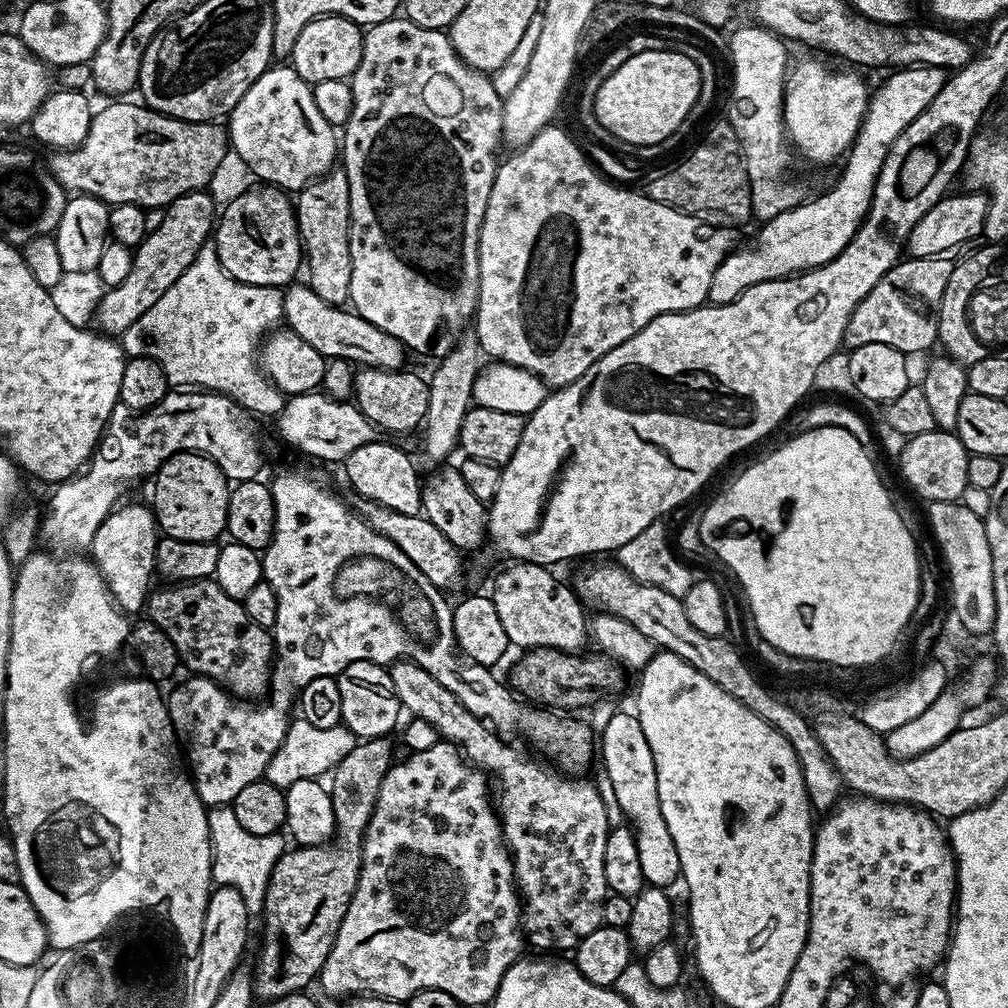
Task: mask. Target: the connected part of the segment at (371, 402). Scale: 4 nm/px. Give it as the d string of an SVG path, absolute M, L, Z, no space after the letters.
M359 367L355 373L354 402L360 412L381 431L400 434L419 429L429 410L428 380L409 370L386 371L381 368Z

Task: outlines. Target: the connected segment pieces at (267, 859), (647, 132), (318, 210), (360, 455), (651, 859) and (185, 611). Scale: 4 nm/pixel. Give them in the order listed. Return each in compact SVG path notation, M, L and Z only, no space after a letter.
M230 806L208 808L208 829L212 847L212 878L221 887L238 890L246 903L249 917L259 917L264 910L265 895L271 872L279 858L286 851L285 837L280 832L259 836L245 830Z
M650 50L634 54L600 84L596 92L596 117L614 138L634 146L653 146L682 126L700 96L698 66L686 54Z
M333 167L332 171L304 185L299 189L297 196L300 197L295 197L294 207L302 252L306 257L306 272L308 268L306 283L314 290L314 294L318 294L318 298L337 306L347 305L350 294L350 182L343 167Z
M373 442L358 446L354 454L343 461L342 468L357 492L357 497L373 500L387 508L396 508L400 512L419 513L422 508L422 479L416 473L412 460L400 448L392 444Z
M618 710L610 719L606 730L600 735L600 759L604 762L604 770L610 782L612 794L634 833L636 850L640 859L640 867L645 883L649 887L669 889L675 881L679 881L681 863L678 862L678 850L674 840L670 838L670 830L666 827L666 820L662 816L661 803L658 802L657 770L654 768L654 758L650 753L650 744L646 741L646 734L642 731L639 717L624 710Z
M215 579L176 582L164 587L168 588L158 590L156 588L149 595L146 616L159 628L166 630L166 638L174 642L176 652L180 655L180 664L188 667L189 673L210 678L237 698L263 697L269 691L270 677L274 667L274 641L271 631L255 624L246 614L243 603L230 598L230 594L226 594L216 585Z

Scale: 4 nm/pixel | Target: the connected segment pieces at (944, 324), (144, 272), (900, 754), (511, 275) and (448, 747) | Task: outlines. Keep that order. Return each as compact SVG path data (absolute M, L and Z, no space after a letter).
M985 243L985 248L980 248L977 252L969 254L965 260L962 258L956 260L954 270L950 270L950 279L946 281L946 291L942 293L942 302L938 306L938 334L936 335L939 347L952 359L965 366L979 362L990 354L989 345L974 334L968 307L972 305L974 297L977 295L976 287L983 282L991 270L992 264L1000 260L1000 252L995 243Z
M207 191L182 194L182 198L163 211L158 230L145 236L133 251L130 274L126 274L122 283L109 287L96 308L95 327L113 338L134 326L134 322L138 322L138 318L142 318L142 314L146 314L146 310L150 310L150 306L154 306L154 302L158 302L158 298L162 298L162 294L182 278L190 262L194 262L202 246L209 243L213 235L218 208Z
M980 656L972 665L968 664L968 677L961 684L949 683L948 687L942 690L942 694L934 698L932 705L922 710L922 714L918 714L918 718L906 722L906 726L898 726L898 730L887 733L888 751L899 759L908 760L912 756L928 752L938 746L938 742L950 738L950 734L954 734L956 729L965 723L964 712L970 711L971 708L979 709L995 693L998 664L989 656Z
M549 126L536 135L536 137L525 144L522 148L517 148L511 153L512 157L508 161L501 163L496 169L496 177L494 178L494 186L490 190L490 202L486 202L486 214L482 222L482 230L480 231L480 293L478 294L478 302L476 303L476 315L474 317L474 335L480 344L481 353L485 357L491 358L493 361L501 360L510 366L522 366L526 370L530 370L538 378L542 378L544 383L553 389L565 388L570 382L574 382L578 378L582 378L582 374L586 374L586 370L590 370L590 366L594 366L594 362L598 362L598 358L602 358L602 354L610 354L610 350L614 350L618 346L622 346L622 342L626 342L626 338L634 338L634 334L638 334L638 330L642 330L654 318L658 318L667 312L688 312L692 308L699 308L708 299L708 291L710 290L710 278L714 278L714 270L718 270L718 266L725 260L728 253L734 247L732 241L732 232L728 228L715 228L712 224L707 224L707 219L701 218L696 214L680 212L676 208L671 208L668 204L662 202L654 202L643 191L636 190L631 192L628 188L619 188L616 184L611 184L608 180L603 180L594 169L588 165L586 157L580 153L580 148L557 126Z
M437 742L434 746L430 746L430 750L412 752L401 764L399 762L392 764L382 778L376 804L364 828L357 888L350 898L350 904L345 917L342 918L324 968L319 972L318 984L324 987L326 995L340 996L339 998L381 996L387 1000L407 1002L418 991L444 990L456 999L460 1006L491 1005L506 970L510 970L510 966L514 966L516 960L521 959L523 952L520 951L526 948L526 937L522 931L522 900L518 895L516 874L512 871L512 858L507 844L504 843L504 830L500 826L500 817L489 796L490 784L485 773L467 763L455 744Z

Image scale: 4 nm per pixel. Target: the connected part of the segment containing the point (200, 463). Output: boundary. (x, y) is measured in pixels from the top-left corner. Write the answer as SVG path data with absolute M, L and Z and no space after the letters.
M180 452L176 456L171 456L156 473L154 483L156 483L156 493L153 494L151 503L154 505L156 523L163 535L186 542L219 541L220 535L222 537L225 535L228 527L230 482L210 457L199 456L197 452Z

